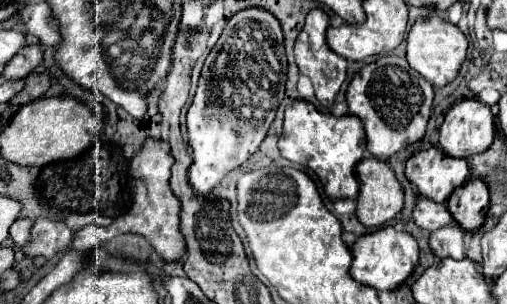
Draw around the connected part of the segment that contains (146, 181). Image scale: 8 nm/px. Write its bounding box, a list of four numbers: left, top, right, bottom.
[119,137,185,263]

